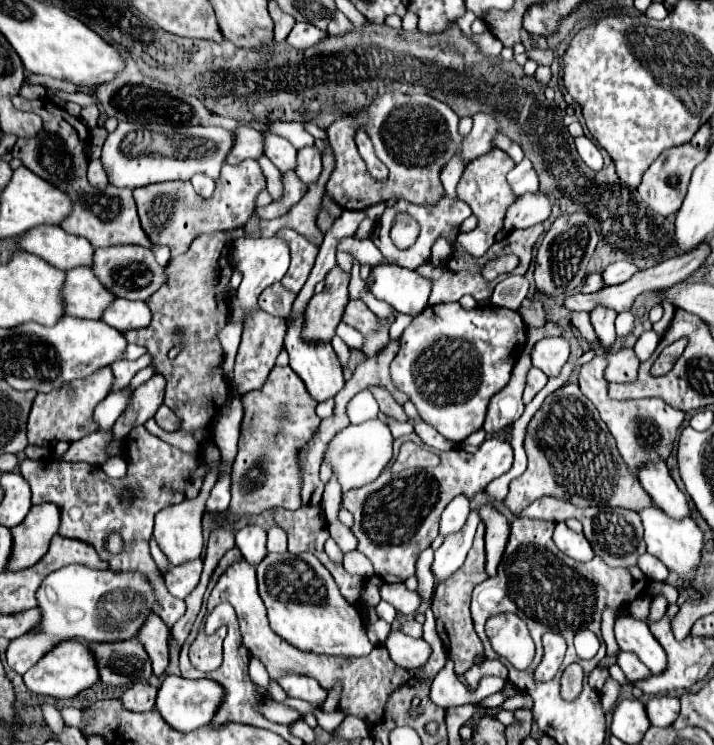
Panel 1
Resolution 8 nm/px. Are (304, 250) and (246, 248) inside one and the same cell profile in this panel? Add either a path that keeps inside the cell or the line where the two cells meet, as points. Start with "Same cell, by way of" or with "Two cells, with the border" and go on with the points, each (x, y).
Two cells, with the border (278, 234), (280, 237), (283, 237), (288, 242), (291, 251), (290, 268), (288, 269), (286, 275), (284, 275), (284, 278), (281, 282)

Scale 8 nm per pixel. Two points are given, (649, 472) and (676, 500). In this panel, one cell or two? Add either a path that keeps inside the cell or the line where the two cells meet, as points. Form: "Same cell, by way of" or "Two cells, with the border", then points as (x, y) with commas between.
Same cell, by way of (661, 491)

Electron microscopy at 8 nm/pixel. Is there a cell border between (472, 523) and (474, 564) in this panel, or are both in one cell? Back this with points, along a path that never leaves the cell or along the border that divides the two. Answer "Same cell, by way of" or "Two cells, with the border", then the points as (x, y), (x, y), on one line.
Two cells, with the border (438, 584), (440, 584), (442, 581), (445, 581), (446, 579), (449, 579), (464, 564), (468, 551), (472, 548), (473, 540), (478, 525), (481, 522)

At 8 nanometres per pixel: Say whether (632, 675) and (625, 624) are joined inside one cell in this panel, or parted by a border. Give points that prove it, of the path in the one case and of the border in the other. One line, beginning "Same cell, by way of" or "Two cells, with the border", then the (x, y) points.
Two cells, with the border (621, 650), (635, 653), (638, 659), (650, 669), (651, 674)

